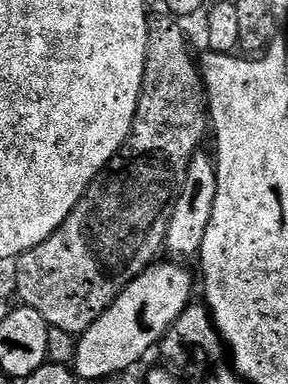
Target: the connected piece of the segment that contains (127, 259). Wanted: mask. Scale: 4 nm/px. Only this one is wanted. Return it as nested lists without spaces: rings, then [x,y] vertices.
[[[151,16],[148,21],[150,30],[148,31],[148,43],[146,44],[144,79],[142,80],[140,99],[138,100],[136,115],[134,116],[128,139],[120,147],[118,154],[106,164],[105,169],[99,173],[95,181],[86,188],[86,193],[78,200],[76,207],[68,215],[68,219],[64,219],[62,226],[48,239],[44,239],[44,243],[32,247],[28,252],[17,258],[17,300],[25,308],[40,311],[40,315],[52,329],[68,331],[75,335],[82,334],[88,327],[92,327],[92,323],[96,323],[96,319],[100,319],[100,315],[104,315],[104,311],[108,311],[108,307],[112,307],[114,300],[124,291],[124,287],[128,287],[132,283],[132,279],[136,279],[149,265],[155,264],[159,260],[166,243],[166,225],[170,222],[170,210],[174,208],[174,201],[178,198],[178,188],[184,183],[184,175],[188,171],[188,163],[192,159],[192,155],[199,152],[201,145],[198,144],[201,143],[202,136],[205,133],[207,136],[208,102],[206,99],[206,82],[202,80],[199,62],[196,60],[196,57],[194,61],[193,55],[190,54],[190,45],[186,42],[186,33],[178,26],[181,24],[173,16],[165,16]]]

